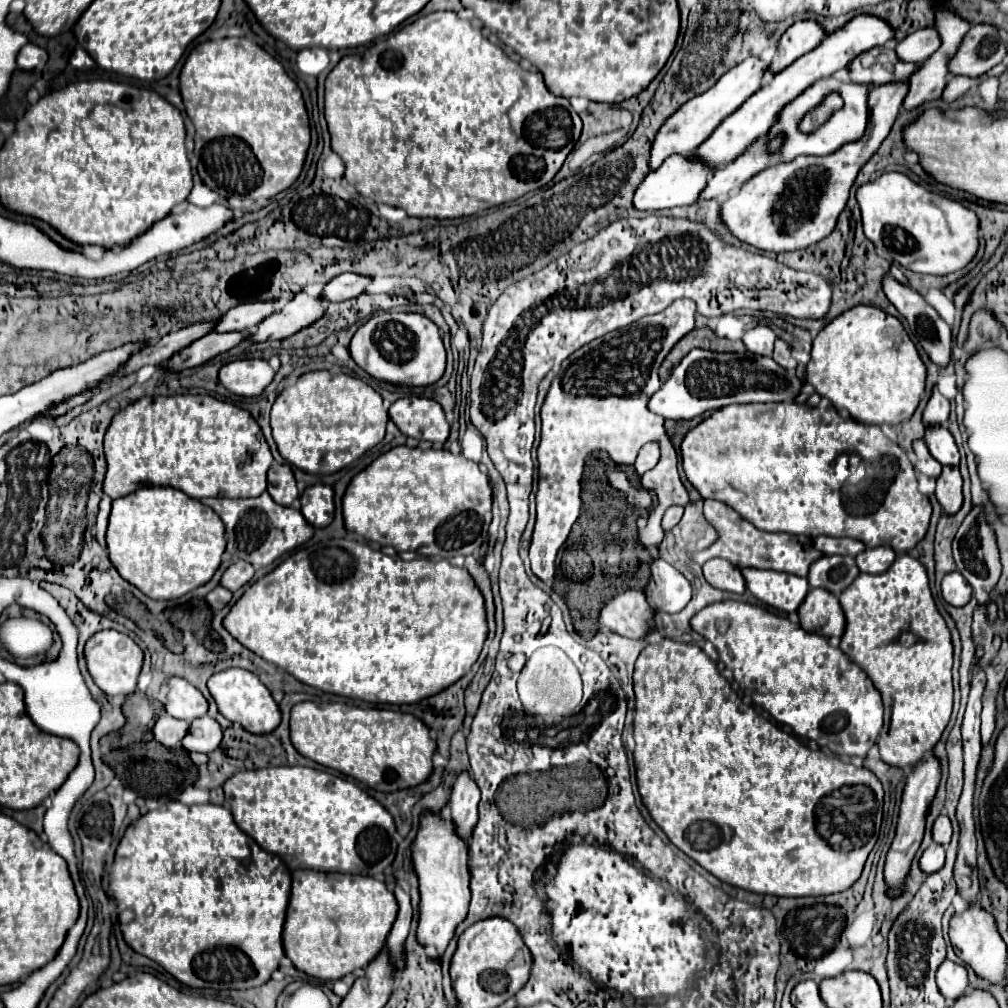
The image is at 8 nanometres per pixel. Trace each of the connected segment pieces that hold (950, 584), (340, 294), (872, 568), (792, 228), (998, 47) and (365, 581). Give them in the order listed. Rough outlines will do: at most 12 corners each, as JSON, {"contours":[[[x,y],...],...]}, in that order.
{"contours":[[[958,571],[942,579],[942,597],[954,607],[970,601],[972,589]],[[342,273],[324,285],[320,297],[332,303],[358,297],[368,277]],[[866,549],[856,557],[860,573],[884,573],[896,559],[890,549]],[[908,83],[870,89],[858,141],[762,169],[720,207],[760,251],[828,237]],[[974,25],[948,59],[954,75],[980,77],[1006,57],[1006,33]],[[296,549],[224,625],[328,693],[394,705],[488,637],[464,567]]]}

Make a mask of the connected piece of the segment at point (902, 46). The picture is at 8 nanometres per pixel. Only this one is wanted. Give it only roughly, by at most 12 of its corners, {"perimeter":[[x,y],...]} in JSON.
{"perimeter":[[922,27],[894,49],[902,61],[922,63],[942,39]]}

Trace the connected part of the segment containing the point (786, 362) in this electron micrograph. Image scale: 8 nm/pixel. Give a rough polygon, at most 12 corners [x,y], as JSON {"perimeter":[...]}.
{"perimeter":[[776,341],[774,361],[784,369],[796,369],[790,347]]}

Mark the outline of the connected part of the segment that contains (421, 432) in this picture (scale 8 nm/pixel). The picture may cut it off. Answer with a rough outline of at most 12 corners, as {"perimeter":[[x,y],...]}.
{"perimeter":[[402,397],[390,419],[406,437],[448,439],[450,425],[434,399]]}

